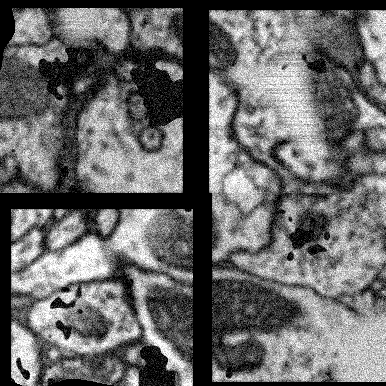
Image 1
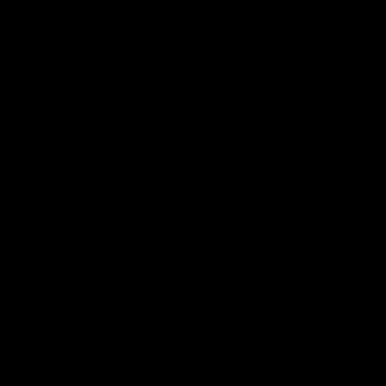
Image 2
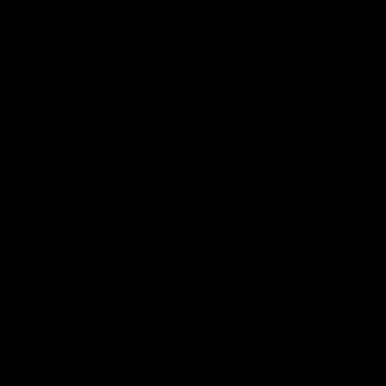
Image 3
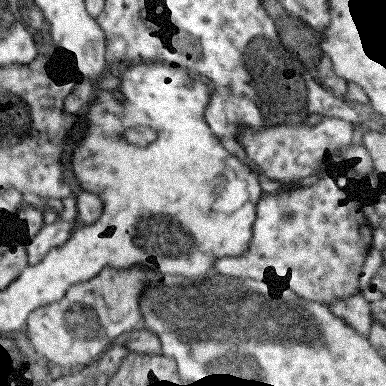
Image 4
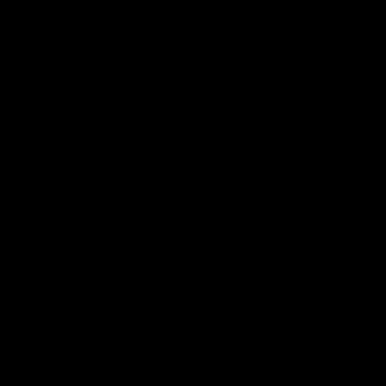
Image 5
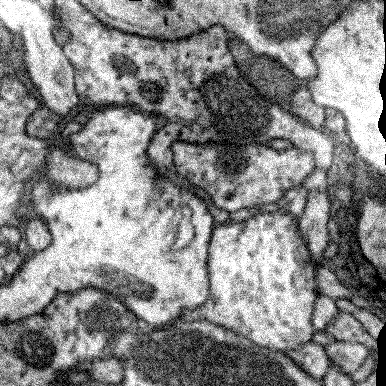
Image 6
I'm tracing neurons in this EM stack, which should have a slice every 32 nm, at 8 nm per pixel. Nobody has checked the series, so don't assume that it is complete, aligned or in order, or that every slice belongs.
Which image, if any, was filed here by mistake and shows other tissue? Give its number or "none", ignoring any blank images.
none

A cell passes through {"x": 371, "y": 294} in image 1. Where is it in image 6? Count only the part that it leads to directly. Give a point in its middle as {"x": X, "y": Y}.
{"x": 312, "y": 357}

